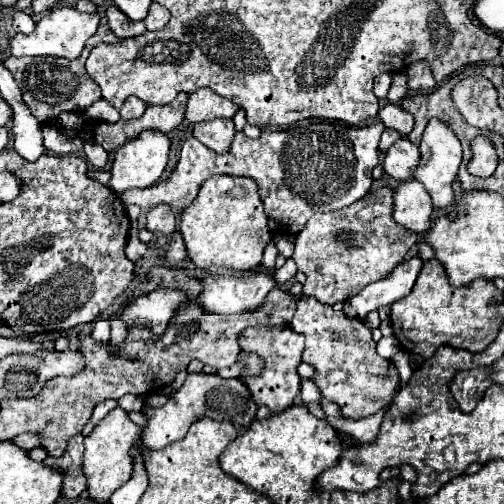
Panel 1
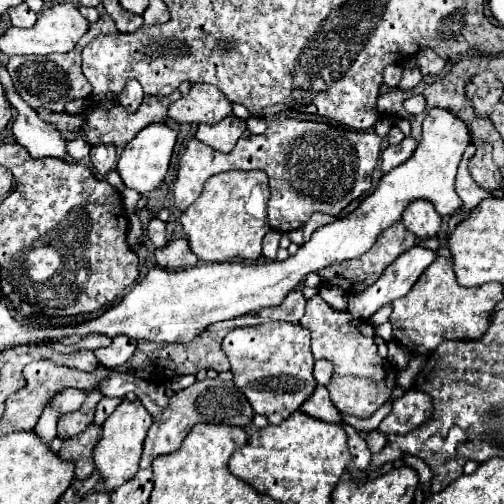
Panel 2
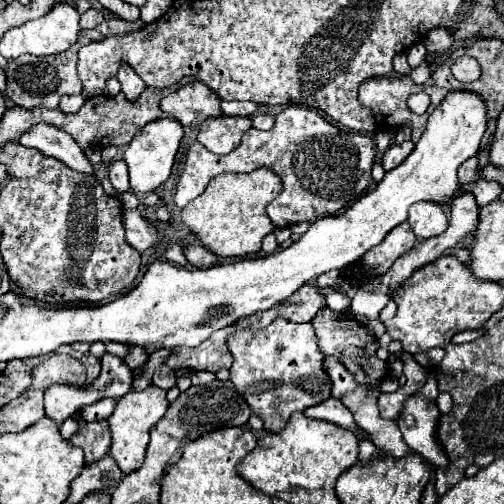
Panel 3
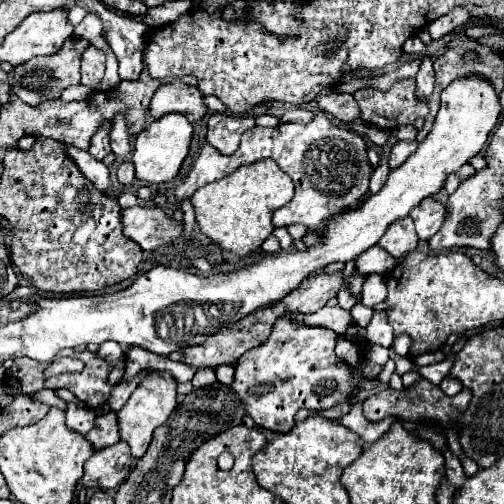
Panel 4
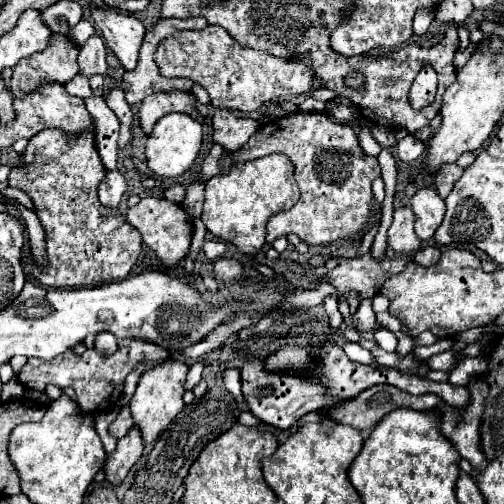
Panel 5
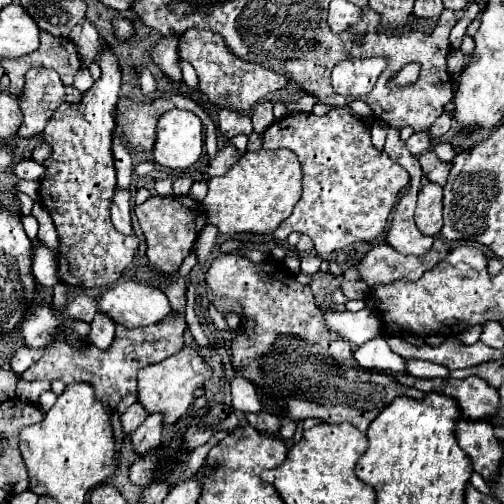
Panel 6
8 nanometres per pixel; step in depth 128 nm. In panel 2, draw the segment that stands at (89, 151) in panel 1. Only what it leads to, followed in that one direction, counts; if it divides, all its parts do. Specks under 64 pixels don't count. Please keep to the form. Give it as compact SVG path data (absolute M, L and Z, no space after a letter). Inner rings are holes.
M110 144L92 146L92 150L90 150L90 162L94 164L94 168L102 176L106 176L116 166L116 148L110 146Z

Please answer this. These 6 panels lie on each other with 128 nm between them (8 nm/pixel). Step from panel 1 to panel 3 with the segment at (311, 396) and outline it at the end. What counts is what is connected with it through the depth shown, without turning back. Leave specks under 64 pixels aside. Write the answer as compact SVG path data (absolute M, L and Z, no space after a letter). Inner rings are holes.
M428 376L426 384L404 402L396 424L404 436L404 442L408 442L414 452L424 456L434 466L444 466L448 464L448 458L436 444L436 420L440 418L436 398L436 378ZM330 396L326 400L322 400L320 404L316 406L310 406L304 410L306 416L310 418L316 418L316 420L326 420L326 422L332 422L332 424L338 424L346 430L352 430L356 436L360 436L360 430L352 418L352 414L344 408L344 404L340 404L338 398Z

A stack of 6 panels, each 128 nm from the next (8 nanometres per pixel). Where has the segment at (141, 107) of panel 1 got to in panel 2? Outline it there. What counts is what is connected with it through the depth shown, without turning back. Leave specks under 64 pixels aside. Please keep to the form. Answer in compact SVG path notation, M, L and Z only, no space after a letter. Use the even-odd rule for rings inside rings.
M130 80L130 82L126 84L126 88L124 88L124 92L118 96L118 102L120 102L128 112L136 112L138 106L140 106L140 102L142 102L142 98L144 98L144 92L142 92L140 84L138 84L136 80Z

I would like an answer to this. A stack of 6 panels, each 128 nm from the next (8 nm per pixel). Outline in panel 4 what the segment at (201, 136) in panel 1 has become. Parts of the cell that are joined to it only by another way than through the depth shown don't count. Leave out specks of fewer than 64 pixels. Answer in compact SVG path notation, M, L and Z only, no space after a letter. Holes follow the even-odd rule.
M212 114L208 118L206 140L220 154L236 152L240 136L254 126L254 116L236 116L236 114Z

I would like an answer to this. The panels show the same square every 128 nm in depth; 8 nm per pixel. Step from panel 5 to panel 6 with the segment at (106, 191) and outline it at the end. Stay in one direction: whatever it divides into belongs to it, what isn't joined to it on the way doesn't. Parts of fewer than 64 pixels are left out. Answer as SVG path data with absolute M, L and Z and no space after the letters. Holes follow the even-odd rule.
M116 188L114 190L114 200L112 200L112 224L126 234L134 234L132 230L132 222L130 222L130 192Z

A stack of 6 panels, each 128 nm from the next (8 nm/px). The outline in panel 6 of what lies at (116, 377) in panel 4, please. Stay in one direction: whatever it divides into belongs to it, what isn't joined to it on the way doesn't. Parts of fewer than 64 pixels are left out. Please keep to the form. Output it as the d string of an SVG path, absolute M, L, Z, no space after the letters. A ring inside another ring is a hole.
M96 316L92 322L92 330L88 336L90 344L100 348L100 350L108 350L112 340L114 340L114 326L112 320L108 320L106 316Z

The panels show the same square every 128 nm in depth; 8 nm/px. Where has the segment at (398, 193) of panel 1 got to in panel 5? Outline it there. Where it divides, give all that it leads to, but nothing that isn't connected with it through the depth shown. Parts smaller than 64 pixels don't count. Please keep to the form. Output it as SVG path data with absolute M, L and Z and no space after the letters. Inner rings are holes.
M420 188L410 198L410 208L416 216L416 234L420 240L430 240L440 226L446 206L444 200L432 188Z

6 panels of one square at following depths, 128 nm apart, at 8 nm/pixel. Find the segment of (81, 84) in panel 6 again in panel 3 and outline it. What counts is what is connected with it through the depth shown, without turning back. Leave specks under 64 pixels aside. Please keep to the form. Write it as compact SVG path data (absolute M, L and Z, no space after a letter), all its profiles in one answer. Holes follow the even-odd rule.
M76 94L76 96L64 96L60 100L60 110L62 112L78 112L78 108L84 104L84 96L82 94Z

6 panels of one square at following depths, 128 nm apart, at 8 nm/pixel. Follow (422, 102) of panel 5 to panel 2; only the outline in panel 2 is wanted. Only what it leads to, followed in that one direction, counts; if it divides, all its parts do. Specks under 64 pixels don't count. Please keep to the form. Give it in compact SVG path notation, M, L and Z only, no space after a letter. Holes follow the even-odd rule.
M404 66L404 70L402 70L402 80L400 80L398 88L400 88L400 90L412 90L420 80L422 80L422 76L420 76L420 70L418 70L418 68L406 68L406 66Z

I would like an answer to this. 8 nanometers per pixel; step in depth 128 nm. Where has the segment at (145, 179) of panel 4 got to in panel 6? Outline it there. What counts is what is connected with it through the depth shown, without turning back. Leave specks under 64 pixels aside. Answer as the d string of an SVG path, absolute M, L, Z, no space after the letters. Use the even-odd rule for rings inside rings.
M170 110L166 112L156 126L156 142L154 142L154 162L170 168L184 170L192 166L204 146L202 122L196 114L186 110Z

